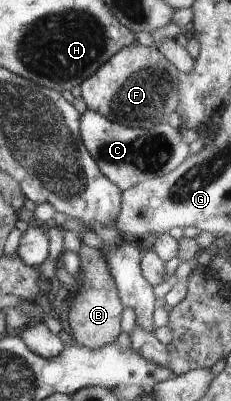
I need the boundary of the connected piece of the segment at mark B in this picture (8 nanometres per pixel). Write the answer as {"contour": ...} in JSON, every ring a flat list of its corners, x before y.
{"contour":[[81,246,79,250,83,273,86,274,86,288,79,291,73,307,68,313,68,324,73,333,73,341,77,345,89,349,103,349,117,341,121,335,121,315,123,315,123,301,117,289,117,283,111,275,111,267,107,263,107,253,103,249]]}

